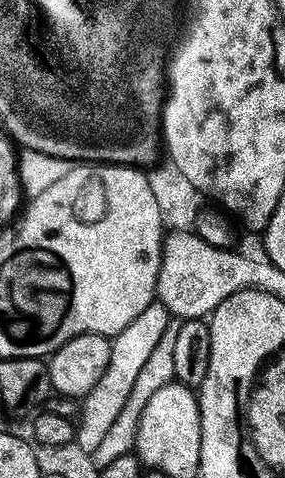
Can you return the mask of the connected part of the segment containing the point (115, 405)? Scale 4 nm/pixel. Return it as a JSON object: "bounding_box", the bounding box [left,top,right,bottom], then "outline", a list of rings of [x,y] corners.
{"bounding_box":[74,302,168,454],"outline":[[[153,302],[145,306],[145,310],[141,310],[141,314],[137,314],[137,318],[133,318],[133,322],[129,322],[129,326],[125,326],[125,330],[121,330],[111,340],[109,366],[105,374],[101,374],[101,382],[97,382],[97,386],[93,386],[93,390],[89,390],[89,394],[82,397],[83,409],[79,412],[79,420],[77,416],[74,443],[79,444],[83,454],[97,450],[105,434],[109,434],[113,422],[117,422],[117,414],[121,414],[125,400],[137,379],[138,371],[143,369],[149,354],[153,353],[153,348],[164,334],[168,319],[166,306]]]}

